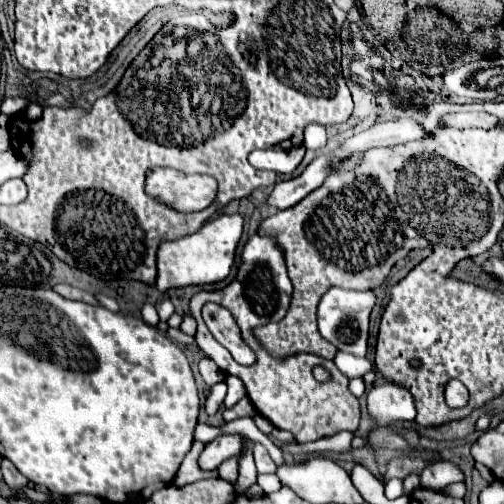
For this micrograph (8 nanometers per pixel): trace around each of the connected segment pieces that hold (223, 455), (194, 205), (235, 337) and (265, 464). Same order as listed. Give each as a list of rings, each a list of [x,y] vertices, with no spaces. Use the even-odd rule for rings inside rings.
[[[239,433],[219,435],[211,443],[207,443],[203,453],[199,455],[199,469],[203,469],[203,471],[217,469],[225,459],[235,457],[241,451],[243,443],[245,443],[245,437],[239,435]]]
[[[171,167],[145,173],[145,191],[177,211],[201,211],[215,201],[217,181],[209,175],[189,175]]]
[[[207,303],[203,307],[203,321],[209,327],[209,331],[213,333],[213,337],[223,347],[227,347],[227,351],[233,355],[233,359],[237,363],[253,365],[257,361],[255,351],[251,347],[247,347],[247,343],[243,343],[241,331],[225,307],[221,307],[217,303]]]
[[[261,443],[255,445],[253,455],[255,455],[255,465],[257,465],[257,471],[259,471],[259,473],[275,473],[277,465],[273,463],[273,459],[269,457],[267,449],[265,449]]]

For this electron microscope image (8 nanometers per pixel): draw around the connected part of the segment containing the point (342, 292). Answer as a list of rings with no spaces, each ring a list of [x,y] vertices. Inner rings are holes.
[[[333,287],[329,289],[317,311],[317,321],[319,321],[319,331],[321,335],[333,343],[339,351],[347,351],[353,355],[365,355],[367,349],[367,337],[369,337],[369,315],[375,305],[375,295],[373,291],[353,291],[353,289],[341,289]]]

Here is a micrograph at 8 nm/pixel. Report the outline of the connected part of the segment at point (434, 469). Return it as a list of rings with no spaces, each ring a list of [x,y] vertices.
[[[445,461],[431,463],[420,475],[421,486],[434,491],[443,490],[449,483],[455,481],[463,481],[463,473],[453,463],[445,463]]]

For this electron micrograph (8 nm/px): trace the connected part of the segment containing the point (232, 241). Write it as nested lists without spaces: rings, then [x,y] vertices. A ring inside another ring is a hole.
[[[221,215],[201,225],[195,233],[183,235],[173,241],[163,241],[157,251],[157,271],[159,271],[155,283],[157,289],[165,293],[173,287],[209,285],[215,281],[223,281],[231,273],[241,231],[243,231],[241,215]]]

